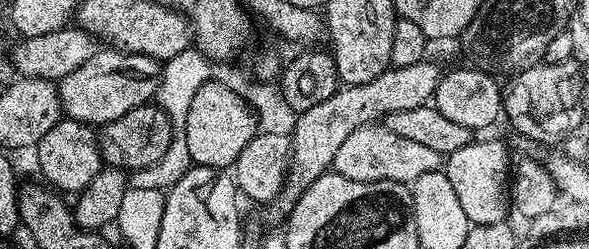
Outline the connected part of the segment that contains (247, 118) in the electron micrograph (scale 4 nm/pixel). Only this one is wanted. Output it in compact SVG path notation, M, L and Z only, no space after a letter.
M209 80L198 88L182 121L182 133L193 165L218 169L233 167L244 145L258 132L255 112L236 92Z

